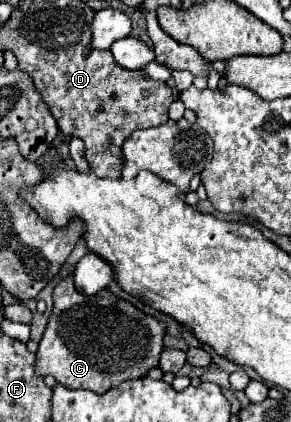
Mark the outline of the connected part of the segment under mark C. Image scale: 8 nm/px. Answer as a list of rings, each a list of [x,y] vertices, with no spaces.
[[[71,275],[63,277],[53,289],[53,311],[35,353],[37,375],[53,375],[67,389],[89,389],[101,395],[119,381],[145,377],[149,369],[159,367],[167,327],[135,305],[119,301],[109,289],[83,295],[75,291]]]

